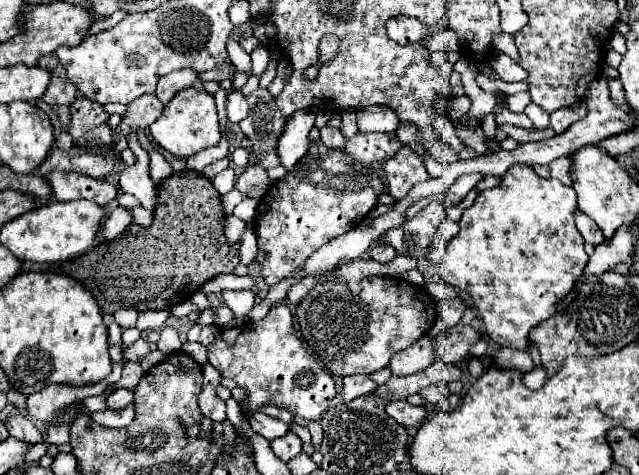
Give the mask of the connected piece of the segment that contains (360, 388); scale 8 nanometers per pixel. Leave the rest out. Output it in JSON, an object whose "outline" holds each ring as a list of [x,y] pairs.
{"outline":[[[354,374],[342,378],[342,396],[344,400],[354,400],[362,394],[370,394],[376,390],[376,382],[370,380],[368,374]]]}

